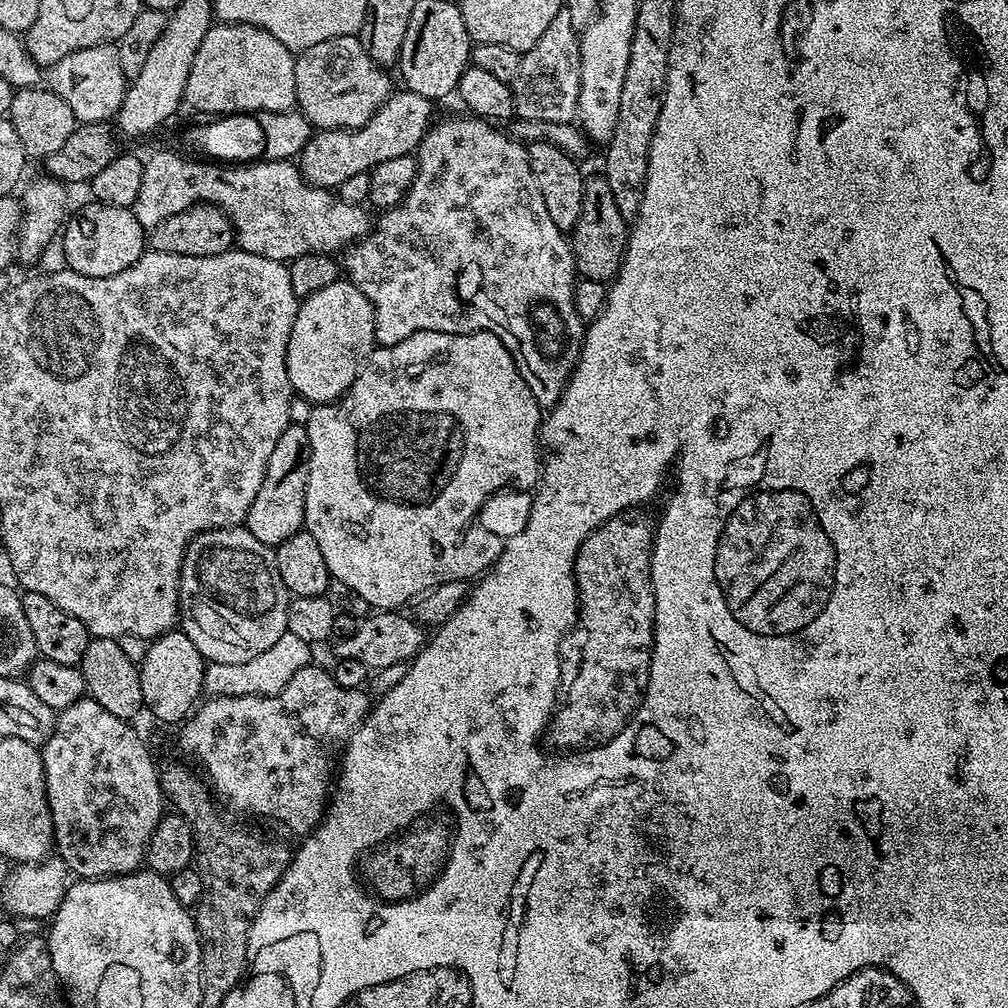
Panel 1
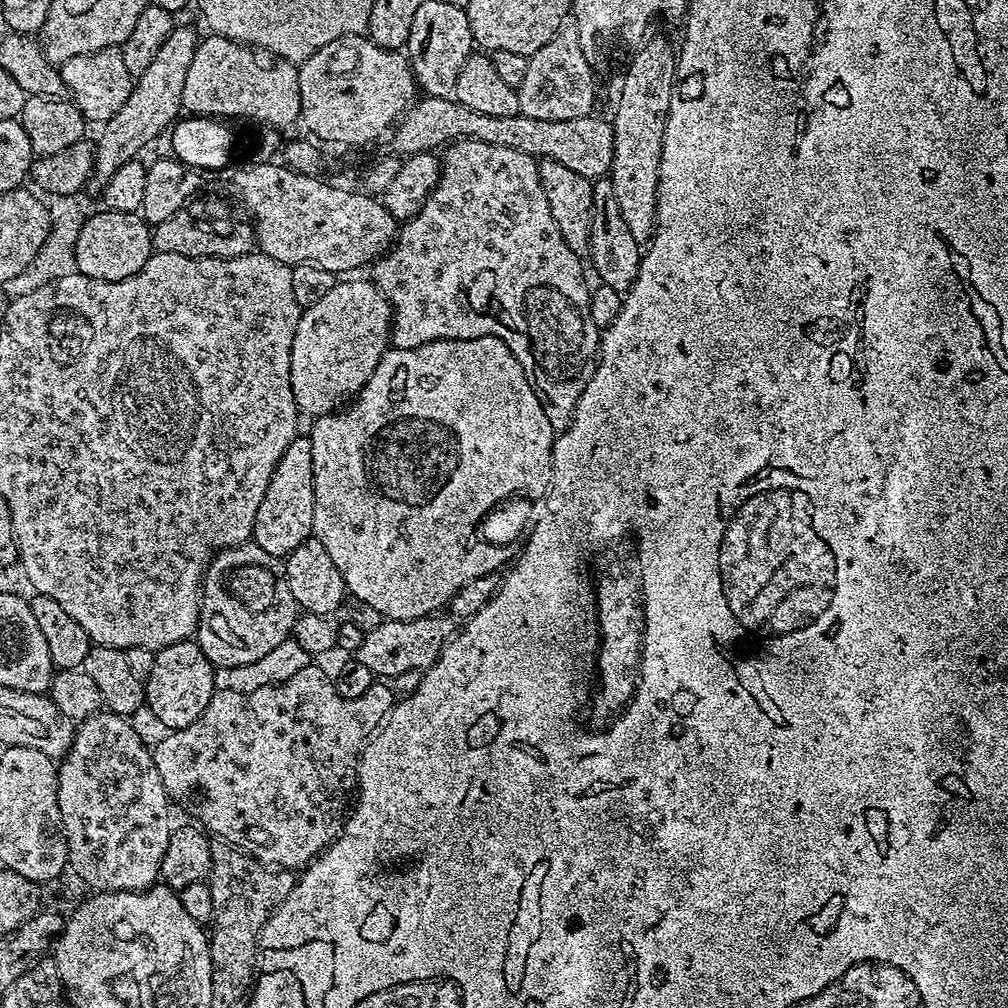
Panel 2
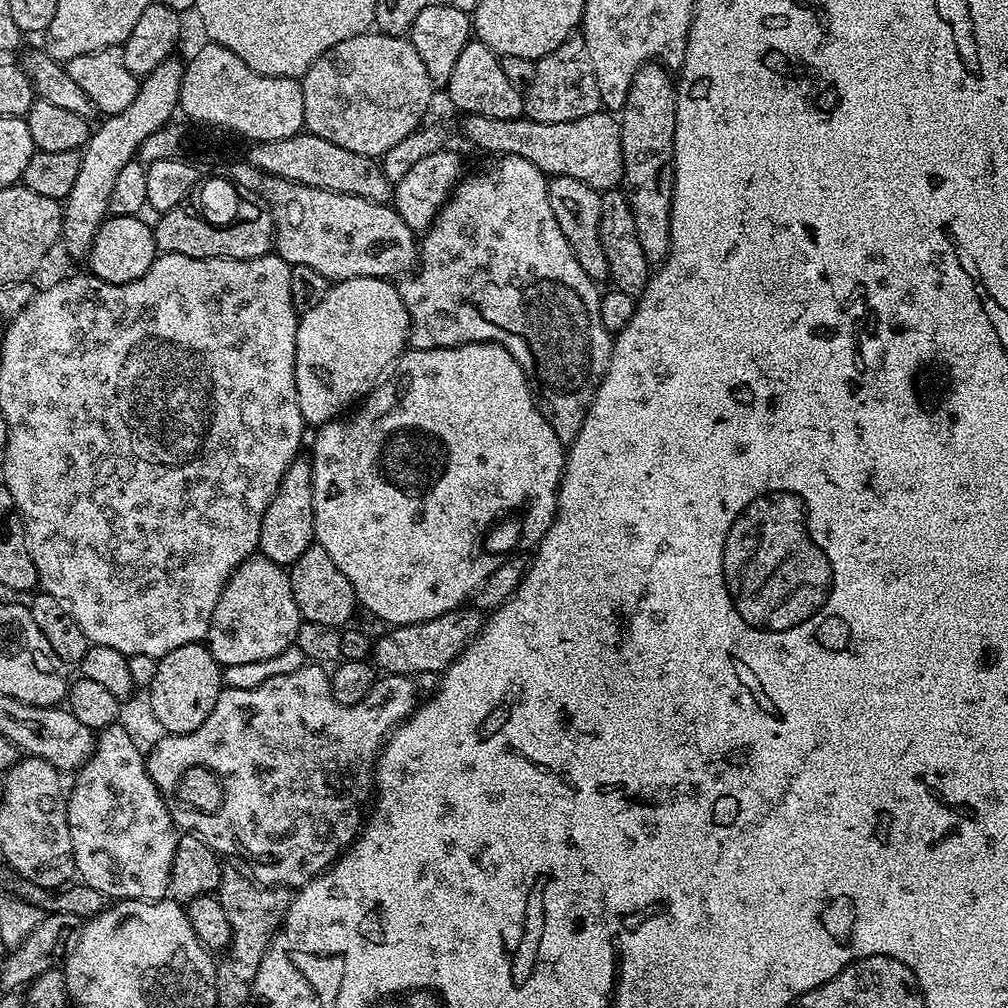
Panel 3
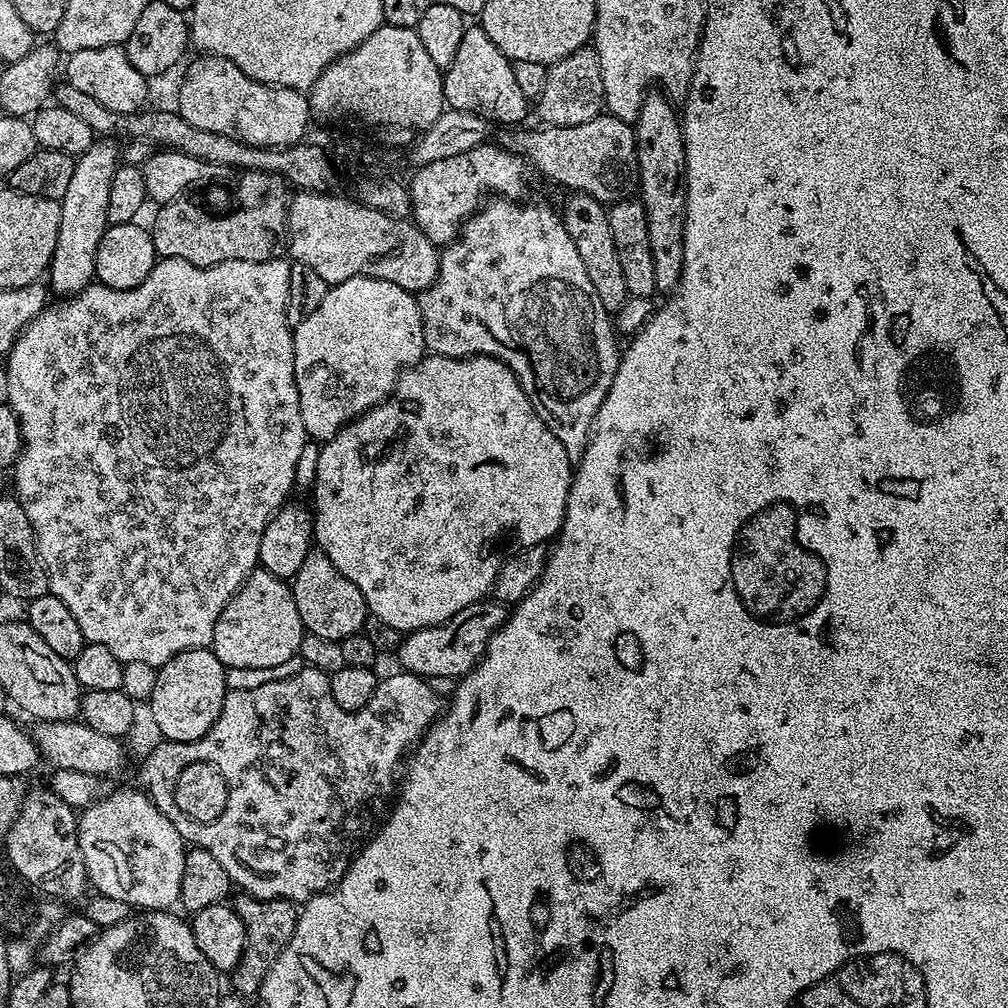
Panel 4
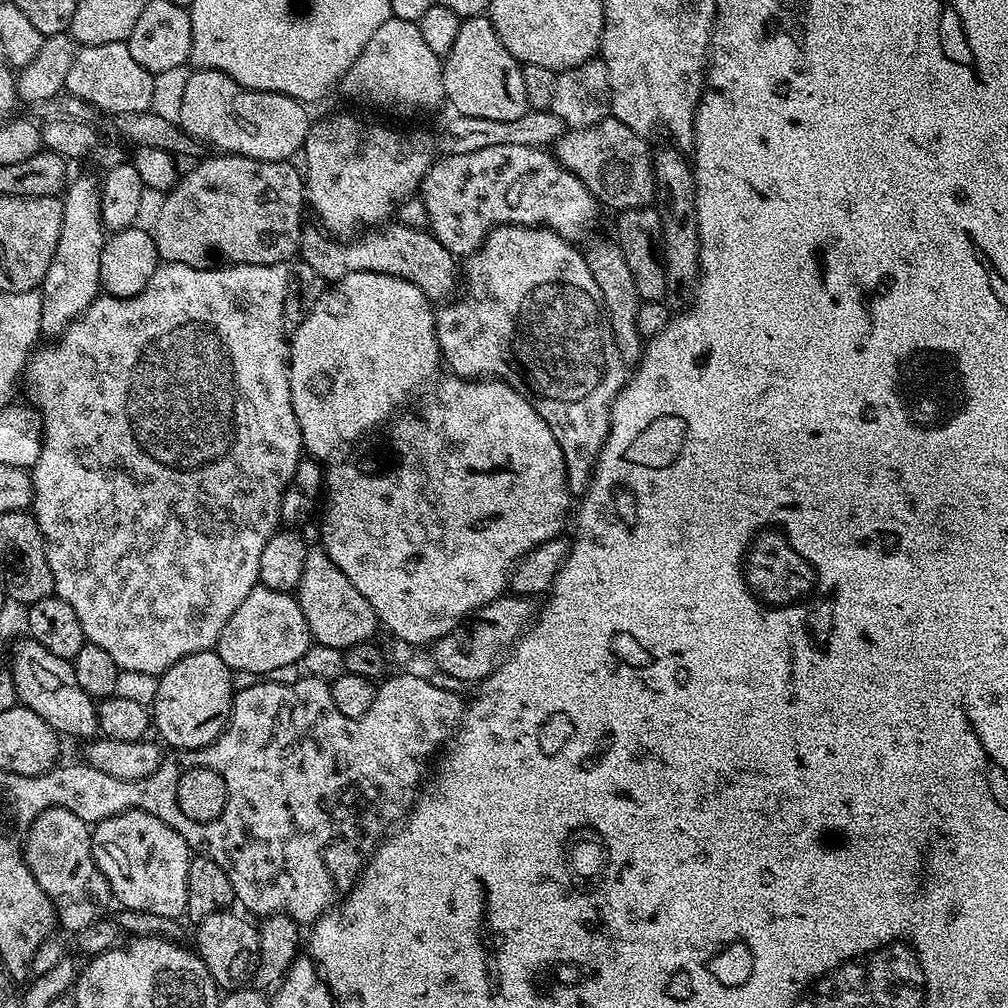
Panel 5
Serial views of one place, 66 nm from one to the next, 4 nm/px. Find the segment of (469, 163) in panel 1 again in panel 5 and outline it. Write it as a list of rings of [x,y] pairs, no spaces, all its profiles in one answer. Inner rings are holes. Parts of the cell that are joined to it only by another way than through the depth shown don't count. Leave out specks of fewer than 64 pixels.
[[[501,224],[492,229],[489,232],[488,237],[484,239],[484,245],[479,248],[477,252],[473,252],[471,256],[467,257],[462,264],[462,284],[464,284],[468,289],[464,293],[461,291],[459,296],[456,299],[453,299],[451,302],[445,303],[443,306],[437,307],[435,309],[434,315],[436,317],[436,337],[438,338],[438,346],[440,347],[440,355],[442,357],[443,363],[448,364],[453,373],[458,376],[463,376],[466,380],[475,380],[477,378],[495,378],[497,380],[506,381],[509,386],[514,390],[518,390],[518,394],[522,394],[522,398],[526,398],[530,402],[530,406],[534,406],[534,410],[538,410],[538,414],[542,414],[542,418],[546,422],[546,426],[550,426],[550,431],[554,433],[554,438],[558,438],[558,446],[562,450],[564,455],[564,461],[566,462],[566,482],[568,483],[569,493],[573,497],[580,498],[583,497],[584,492],[588,489],[588,483],[592,481],[592,472],[596,469],[596,460],[600,456],[600,451],[602,446],[606,442],[608,437],[608,417],[612,414],[612,404],[616,401],[617,394],[620,393],[621,388],[624,386],[626,379],[626,365],[622,362],[622,358],[618,354],[618,346],[614,342],[614,334],[612,333],[612,328],[608,324],[608,316],[604,313],[604,303],[602,302],[602,294],[598,294],[598,286],[594,282],[594,274],[590,274],[590,266],[586,266],[584,261],[583,251],[573,241],[564,240],[559,236],[558,233],[552,232],[549,228],[543,226],[537,226],[534,228],[527,228],[521,224]]]

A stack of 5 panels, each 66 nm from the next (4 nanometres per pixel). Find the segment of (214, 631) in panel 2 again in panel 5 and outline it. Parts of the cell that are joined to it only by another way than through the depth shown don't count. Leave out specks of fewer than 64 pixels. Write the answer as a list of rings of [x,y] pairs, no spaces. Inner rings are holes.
[[[258,586],[230,614],[214,650],[233,673],[248,672],[254,678],[264,678],[274,670],[282,670],[282,666],[299,665],[313,643],[310,626],[306,626],[295,595]]]

